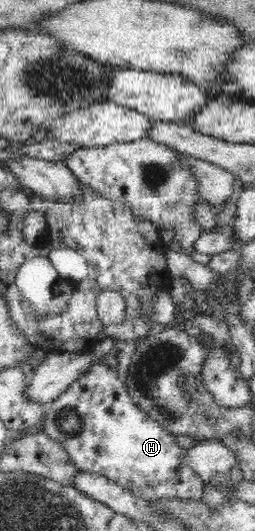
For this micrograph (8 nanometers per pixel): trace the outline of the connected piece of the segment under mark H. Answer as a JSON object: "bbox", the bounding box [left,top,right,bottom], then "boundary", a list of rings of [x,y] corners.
{"bbox":[43,363,206,502],"boundary":[[[111,363],[94,364],[91,372],[86,373],[86,377],[83,377],[79,382],[76,382],[70,389],[62,394],[58,399],[52,400],[50,403],[45,404],[47,409],[47,416],[43,423],[43,429],[45,434],[55,442],[60,442],[66,451],[68,456],[72,457],[72,463],[76,463],[78,467],[82,468],[83,471],[89,473],[96,473],[106,478],[109,478],[112,482],[120,485],[123,489],[131,490],[134,496],[156,502],[156,500],[202,500],[202,494],[204,494],[204,486],[206,482],[202,477],[194,471],[192,465],[190,465],[188,458],[189,450],[180,446],[176,442],[176,435],[165,430],[164,427],[158,421],[153,420],[145,414],[140,407],[138,407],[130,397],[129,391],[125,386],[125,382],[121,382],[117,376],[117,370]]]}

